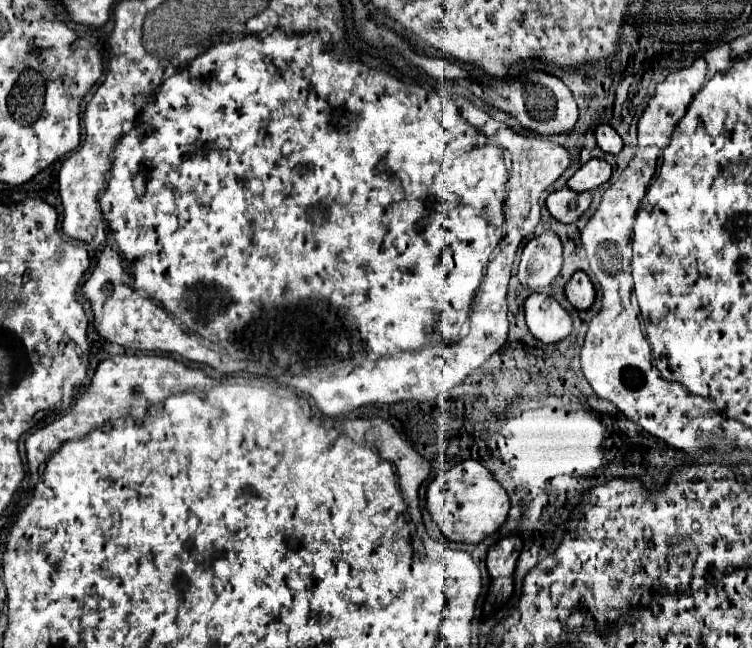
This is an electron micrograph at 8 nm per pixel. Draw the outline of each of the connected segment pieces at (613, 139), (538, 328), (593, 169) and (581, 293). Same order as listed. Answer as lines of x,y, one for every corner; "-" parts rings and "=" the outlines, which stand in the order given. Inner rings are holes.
600,124
600,126
596,128
594,136
596,136
598,146
600,146
604,152
608,152
608,154
618,154
618,152
622,150
622,138
618,136
618,132
616,132
612,126
=
532,292
524,302
524,312
532,336
544,344
560,342
572,332
570,314
550,294
=
592,158
588,160
570,180
568,180
568,188
576,190
576,192
586,192
586,190
594,190
596,186
608,182
610,178
610,164
602,158
=
578,270
566,284
566,298
576,310
588,310
596,300
596,288
586,272

